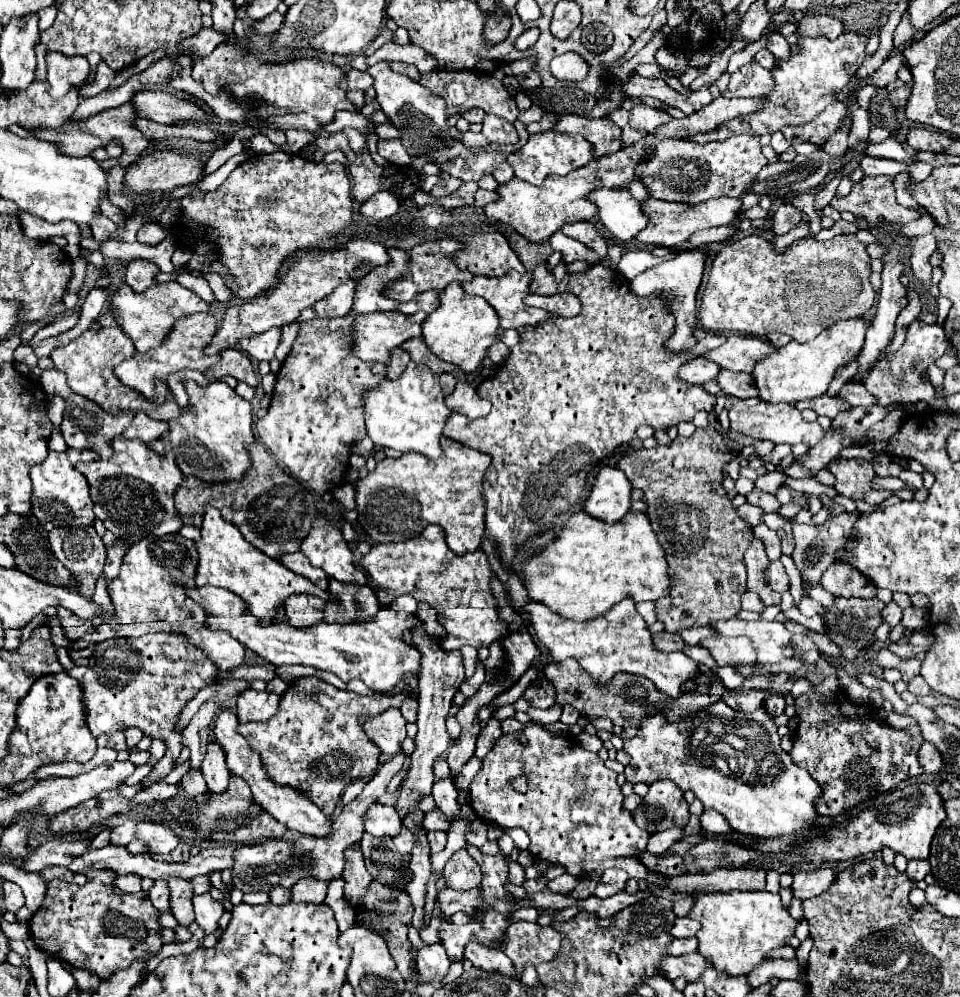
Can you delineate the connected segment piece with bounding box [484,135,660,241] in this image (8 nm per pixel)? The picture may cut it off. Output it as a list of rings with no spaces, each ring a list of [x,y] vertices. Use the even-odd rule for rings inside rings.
[[[648,135],[646,139],[640,139],[638,143],[624,147],[616,153],[606,157],[595,158],[564,177],[552,175],[546,177],[540,187],[530,185],[522,179],[512,179],[498,187],[500,199],[486,205],[484,211],[488,217],[512,225],[520,235],[524,235],[528,241],[546,241],[550,235],[554,235],[562,225],[574,223],[574,221],[592,221],[596,217],[596,205],[588,201],[588,193],[592,189],[626,189],[630,181],[640,181],[640,175],[636,173],[636,167],[644,163],[656,149],[656,143],[660,141],[658,135]],[[608,159],[612,159],[608,163]]]

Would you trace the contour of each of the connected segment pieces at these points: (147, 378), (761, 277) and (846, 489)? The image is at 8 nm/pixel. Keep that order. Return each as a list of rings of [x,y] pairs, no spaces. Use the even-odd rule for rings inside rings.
[[[196,313],[192,317],[184,317],[184,319],[176,321],[174,329],[170,331],[166,343],[160,349],[150,349],[148,353],[136,353],[132,359],[126,359],[122,365],[118,365],[114,369],[114,373],[124,385],[144,393],[144,397],[152,397],[152,393],[156,393],[156,381],[166,385],[170,373],[182,371],[182,369],[206,371],[208,367],[216,365],[216,361],[220,361],[220,357],[216,357],[216,355],[212,357],[212,355],[204,353],[204,347],[208,347],[208,343],[216,335],[216,329],[218,329],[218,321],[212,315]]]
[[[750,235],[724,247],[712,261],[698,317],[702,327],[714,333],[766,337],[780,331],[794,341],[806,343],[840,319],[862,317],[874,303],[870,257],[866,245],[854,235],[838,235],[828,241],[804,237],[784,253],[776,253],[770,241]]]
[[[842,459],[828,465],[836,477],[834,489],[854,501],[864,501],[866,491],[872,491],[872,479],[876,477],[870,461],[864,459]]]

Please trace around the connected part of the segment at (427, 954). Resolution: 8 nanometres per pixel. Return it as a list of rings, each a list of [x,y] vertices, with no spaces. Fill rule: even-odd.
[[[434,943],[434,945],[422,947],[418,951],[416,965],[418,965],[424,981],[442,981],[450,969],[452,961],[448,961],[444,947],[440,943]]]

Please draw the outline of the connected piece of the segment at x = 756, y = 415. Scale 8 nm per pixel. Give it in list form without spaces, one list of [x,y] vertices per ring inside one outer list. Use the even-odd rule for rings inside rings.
[[[736,399],[730,407],[730,429],[748,435],[752,439],[766,439],[772,443],[806,443],[810,449],[816,447],[816,443],[826,435],[826,431],[816,421],[804,421],[800,411],[794,405],[788,403],[758,403],[754,407],[748,407],[744,401]]]

